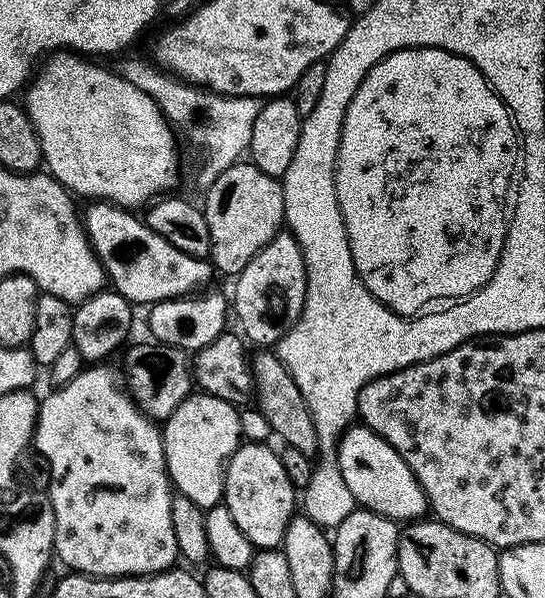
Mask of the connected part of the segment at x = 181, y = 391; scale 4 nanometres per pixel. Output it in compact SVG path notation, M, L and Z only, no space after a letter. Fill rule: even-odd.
M157 344L152 347L154 350L131 346L124 351L126 354L123 378L129 393L133 395L133 401L149 418L154 420L169 418L171 412L175 412L175 408L179 408L179 404L183 404L183 400L194 393L195 383L190 355L174 346Z

